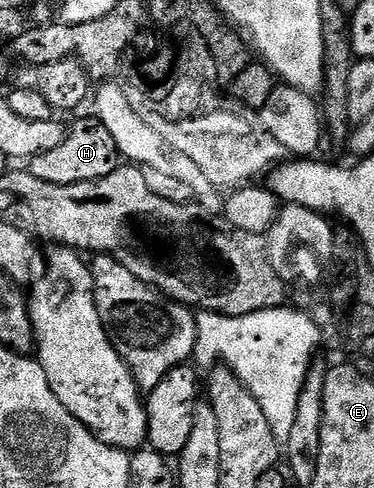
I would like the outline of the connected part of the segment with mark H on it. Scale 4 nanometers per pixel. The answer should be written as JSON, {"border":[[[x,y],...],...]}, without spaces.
{"border":[[[89,115],[81,121],[76,121],[67,126],[62,143],[50,151],[42,151],[37,157],[27,162],[26,169],[42,179],[42,183],[58,183],[69,185],[70,183],[86,183],[94,179],[102,179],[102,175],[110,175],[110,171],[119,169],[122,164],[122,156],[103,123],[95,116]]]}

